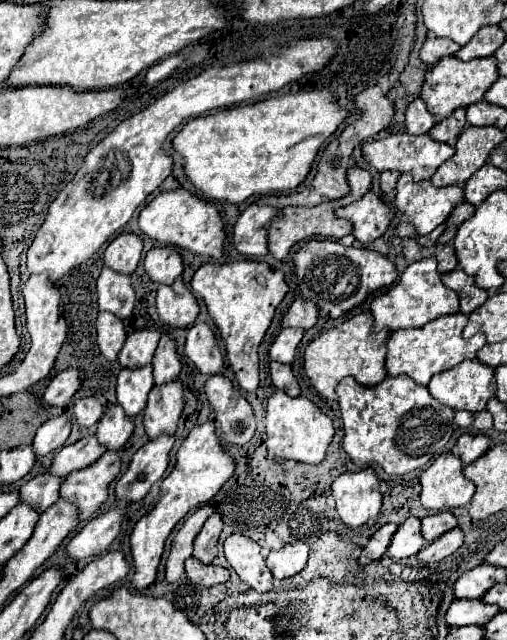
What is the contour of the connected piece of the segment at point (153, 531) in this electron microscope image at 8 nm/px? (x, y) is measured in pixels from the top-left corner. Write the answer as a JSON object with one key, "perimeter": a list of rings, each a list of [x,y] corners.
{"perimeter":[[[203,423],[195,425],[183,445],[177,451],[177,465],[169,473],[169,477],[161,483],[161,493],[159,501],[153,507],[153,511],[145,517],[141,517],[131,533],[131,553],[135,561],[135,575],[131,579],[131,585],[137,591],[143,591],[155,581],[157,567],[163,555],[165,541],[169,533],[175,529],[175,525],[197,505],[209,501],[217,491],[223,487],[223,483],[233,475],[235,471],[235,459],[221,447],[215,425],[213,423]]]}

